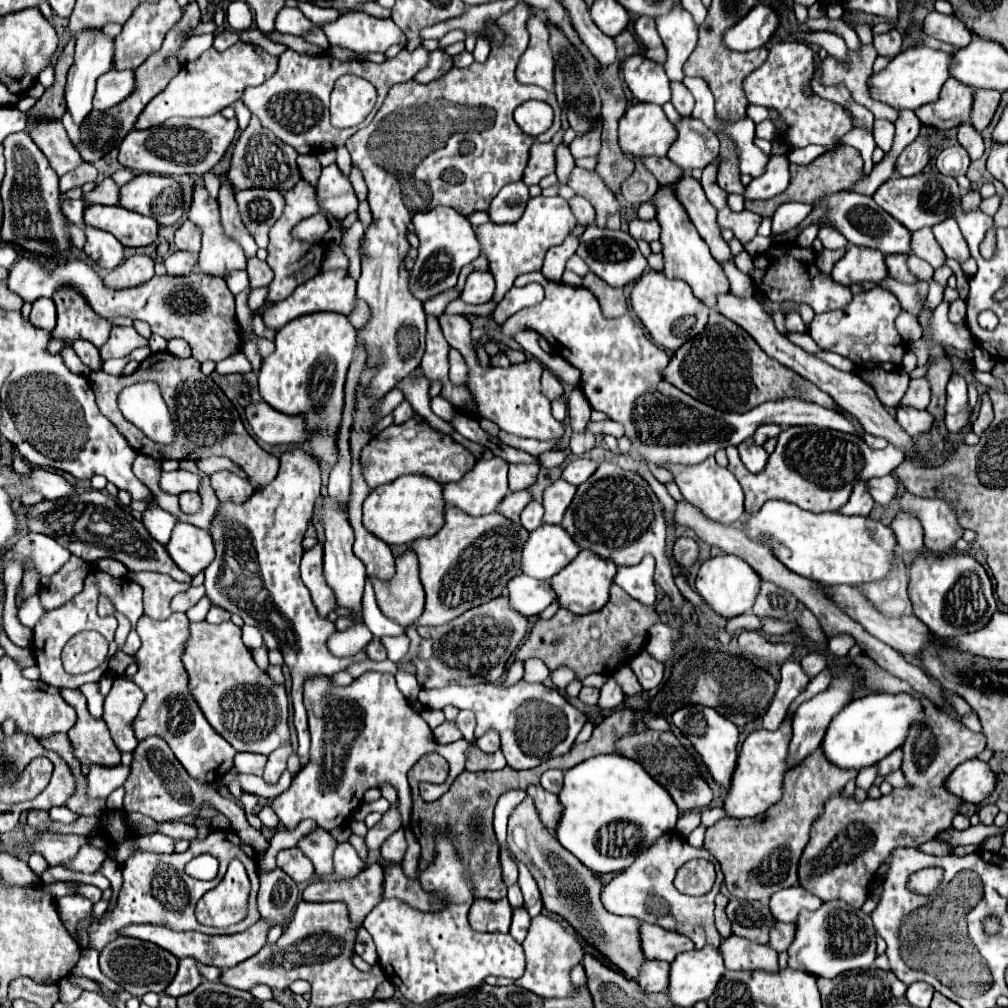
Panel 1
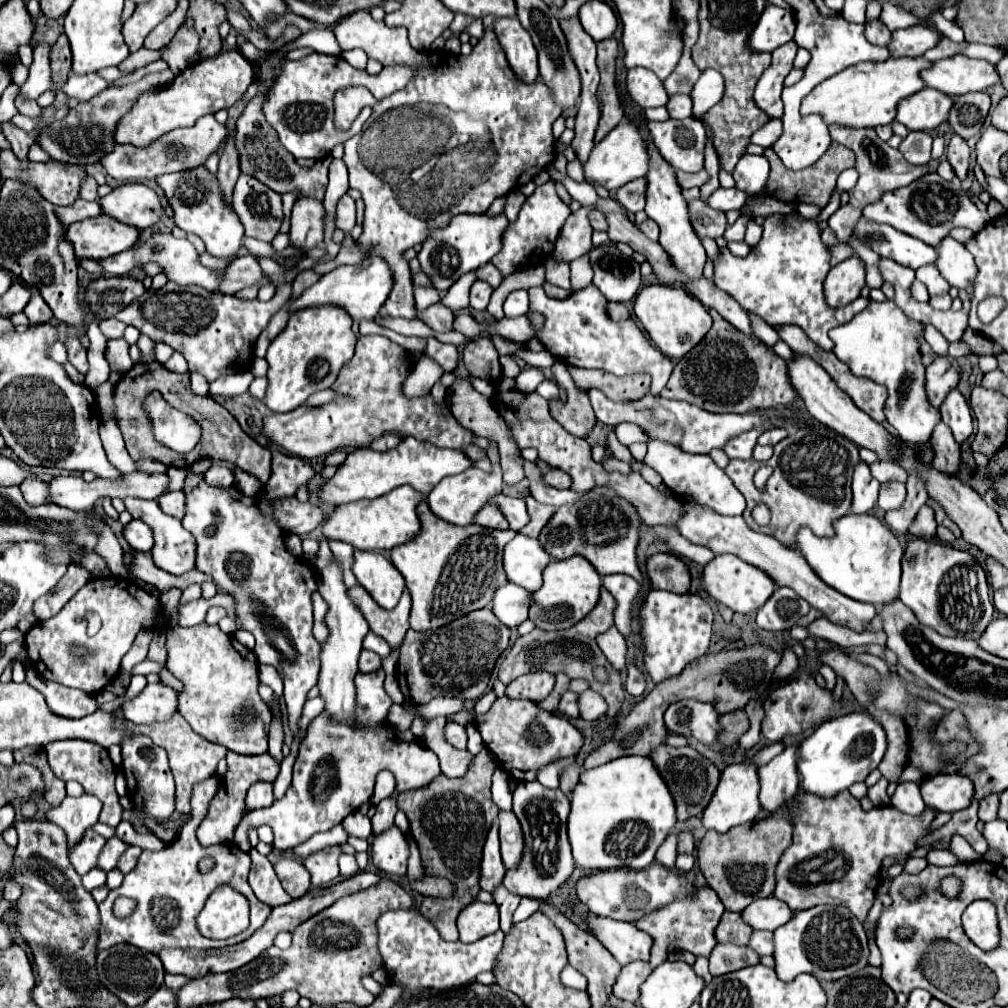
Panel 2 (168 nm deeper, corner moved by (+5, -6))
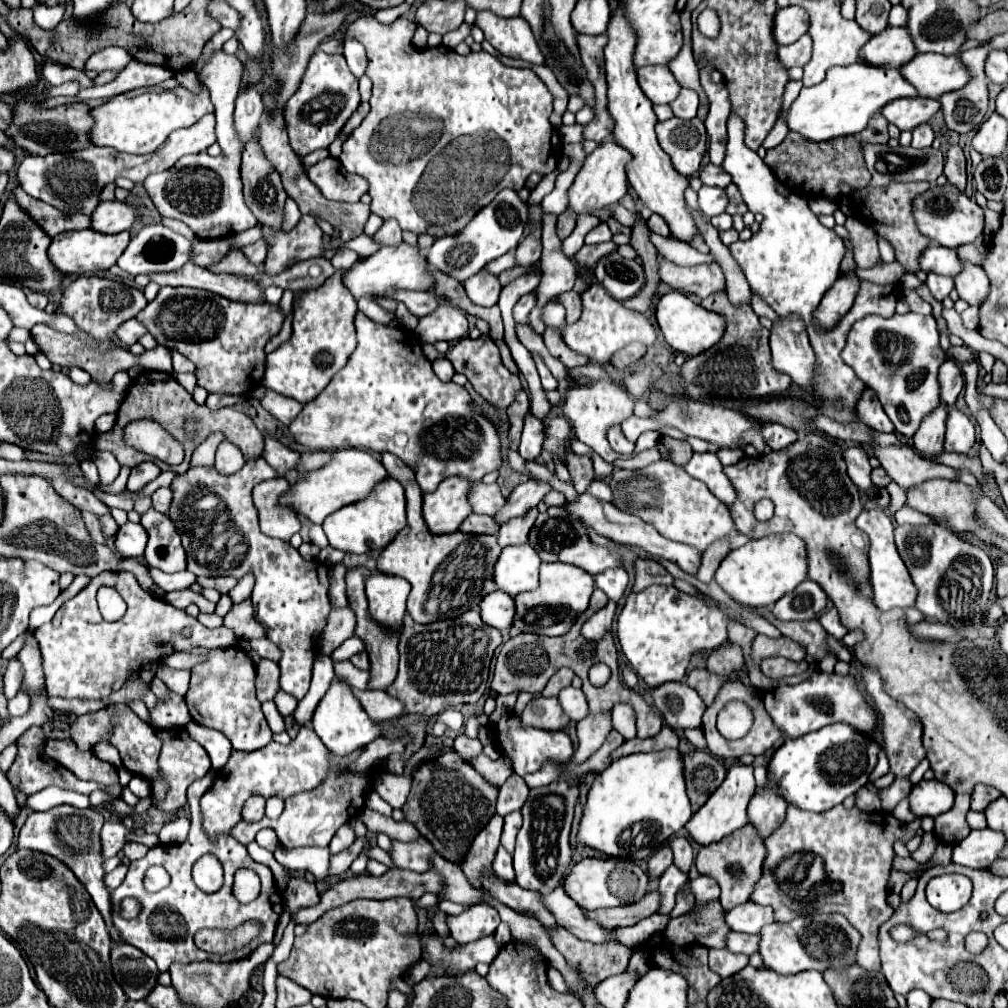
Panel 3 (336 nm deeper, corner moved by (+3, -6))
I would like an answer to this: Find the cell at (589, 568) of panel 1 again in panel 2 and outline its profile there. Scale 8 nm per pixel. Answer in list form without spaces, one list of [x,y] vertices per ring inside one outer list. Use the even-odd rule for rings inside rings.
[[[581,555],[563,561],[551,561],[543,571],[543,587],[533,593],[529,619],[539,629],[545,631],[569,629],[595,609],[599,601],[599,591],[601,591],[601,575]]]

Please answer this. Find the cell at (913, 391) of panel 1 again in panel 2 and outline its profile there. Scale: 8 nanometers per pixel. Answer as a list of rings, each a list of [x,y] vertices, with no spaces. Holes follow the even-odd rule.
[[[943,357],[935,359],[925,371],[925,393],[929,403],[933,407],[939,407],[947,397],[947,393],[957,387],[957,383],[959,383],[959,375],[947,363],[947,359]]]

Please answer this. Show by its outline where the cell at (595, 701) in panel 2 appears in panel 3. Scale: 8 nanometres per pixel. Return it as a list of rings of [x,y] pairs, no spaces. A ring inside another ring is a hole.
[[[565,687],[559,693],[559,705],[563,707],[563,713],[567,713],[569,719],[573,719],[573,721],[579,721],[589,713],[587,699],[585,699],[583,691],[575,689],[575,687]]]

